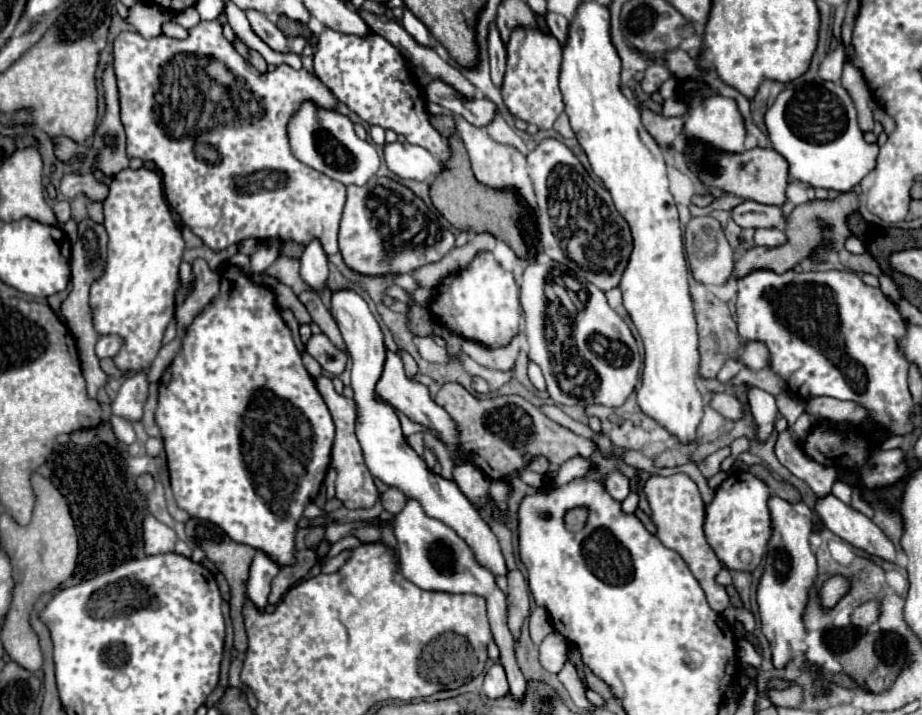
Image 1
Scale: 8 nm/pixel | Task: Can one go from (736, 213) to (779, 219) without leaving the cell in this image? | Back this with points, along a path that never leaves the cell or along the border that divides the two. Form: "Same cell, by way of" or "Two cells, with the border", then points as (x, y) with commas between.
Same cell, by way of (736, 217)

